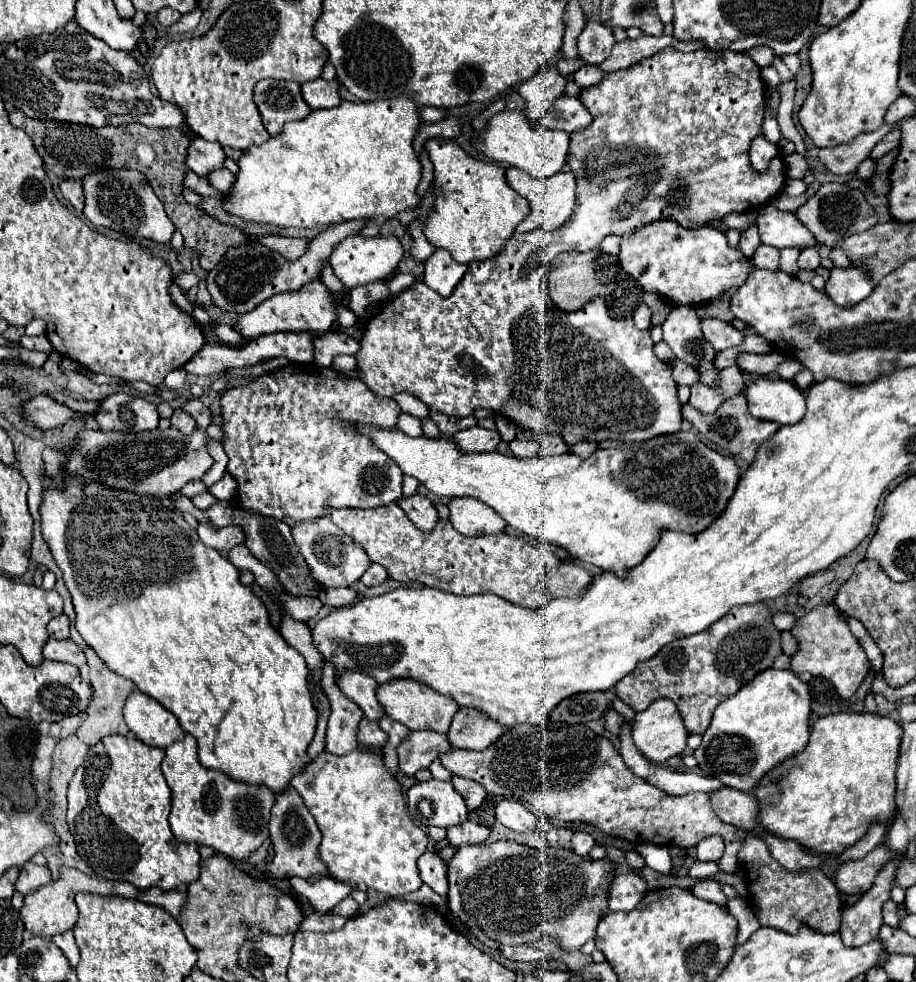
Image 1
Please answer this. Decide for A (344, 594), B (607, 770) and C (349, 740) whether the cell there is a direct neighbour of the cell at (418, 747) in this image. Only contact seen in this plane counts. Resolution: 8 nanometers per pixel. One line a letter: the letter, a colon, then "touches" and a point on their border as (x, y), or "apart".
A: apart
B: touches (443, 752)
C: apart

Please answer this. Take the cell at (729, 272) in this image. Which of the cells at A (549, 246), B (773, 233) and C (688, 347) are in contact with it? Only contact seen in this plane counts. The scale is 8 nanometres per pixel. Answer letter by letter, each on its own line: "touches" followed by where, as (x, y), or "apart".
A: touches (662, 218)
B: apart
C: touches (684, 305)

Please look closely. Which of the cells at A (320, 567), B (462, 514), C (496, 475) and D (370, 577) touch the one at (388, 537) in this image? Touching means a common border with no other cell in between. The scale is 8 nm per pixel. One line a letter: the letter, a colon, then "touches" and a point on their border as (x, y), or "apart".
A: touches (351, 537)
B: touches (472, 535)
C: touches (579, 561)
D: touches (383, 566)

